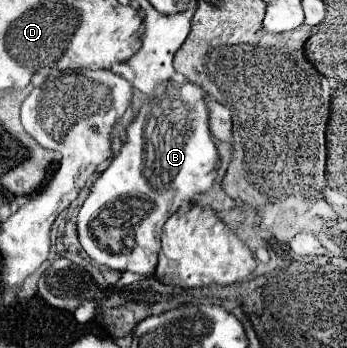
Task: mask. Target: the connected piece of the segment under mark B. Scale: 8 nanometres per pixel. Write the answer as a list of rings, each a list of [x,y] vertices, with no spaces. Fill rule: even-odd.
[[[161,82],[157,86],[157,92],[153,94],[153,98],[149,98],[145,102],[145,106],[139,110],[137,118],[129,124],[127,128],[127,142],[123,144],[123,148],[113,156],[109,168],[95,180],[95,184],[91,186],[91,192],[85,200],[85,204],[81,206],[79,210],[79,216],[77,216],[77,234],[79,234],[79,242],[83,246],[83,250],[87,252],[87,256],[91,260],[95,260],[97,264],[101,266],[107,266],[111,270],[117,270],[117,272],[133,272],[133,274],[143,274],[143,276],[151,276],[155,272],[155,266],[157,266],[157,254],[161,250],[161,228],[165,224],[165,220],[183,204],[183,202],[189,202],[193,200],[195,194],[201,194],[201,192],[207,192],[215,180],[215,164],[219,160],[219,154],[215,150],[215,144],[213,144],[213,138],[209,134],[209,128],[207,128],[207,108],[205,108],[205,98],[207,94],[195,86],[195,84],[185,84],[185,86],[175,86],[175,92],[171,92],[171,82]]]

